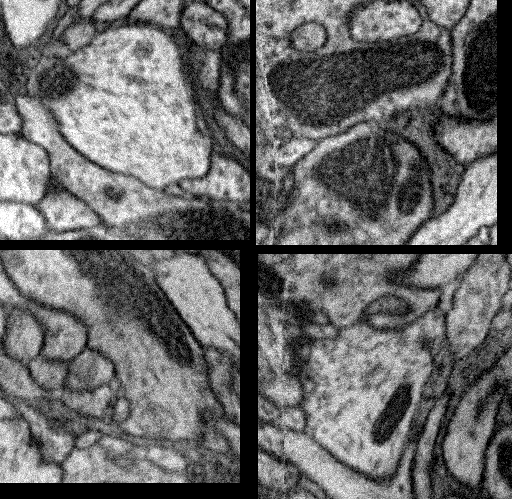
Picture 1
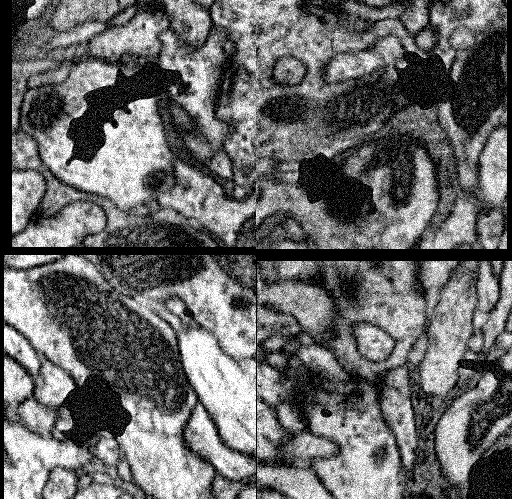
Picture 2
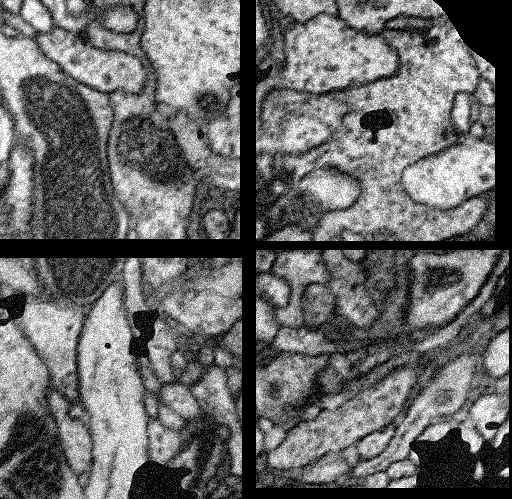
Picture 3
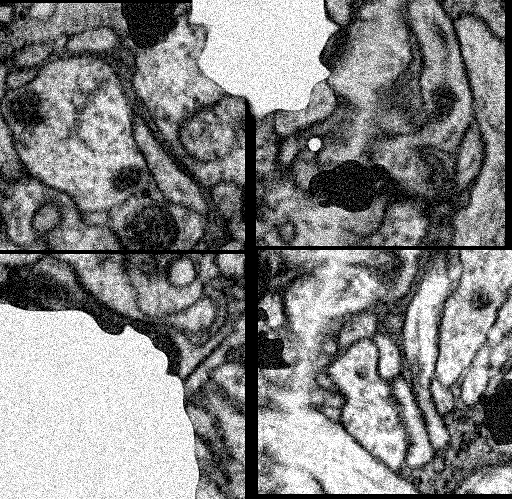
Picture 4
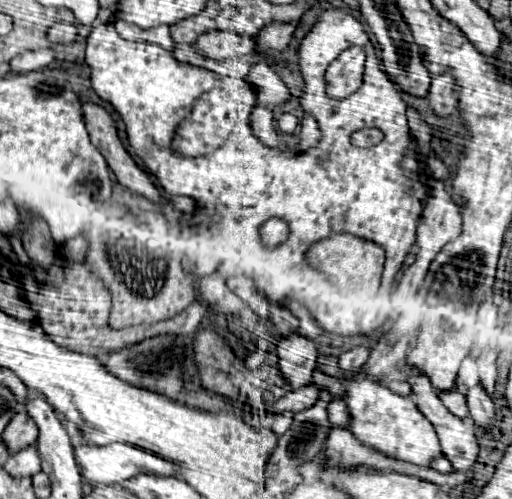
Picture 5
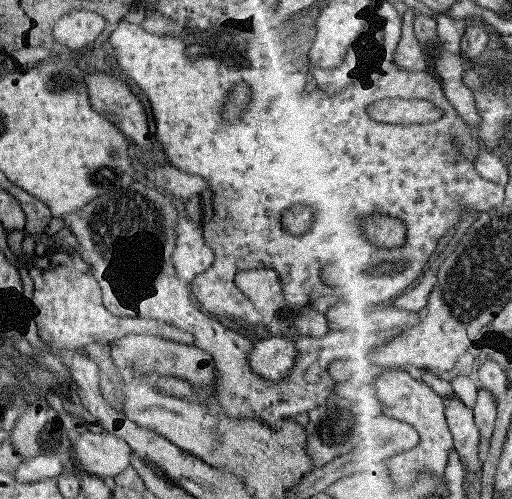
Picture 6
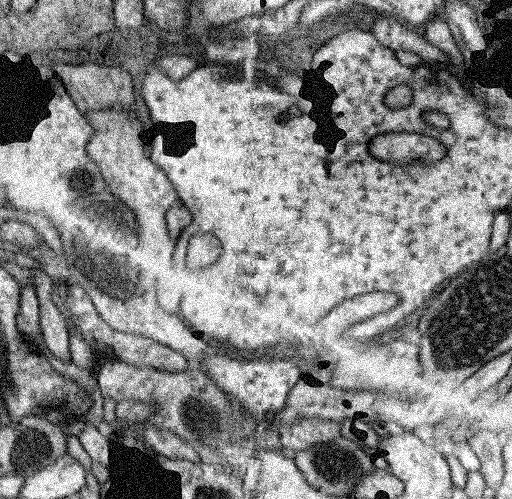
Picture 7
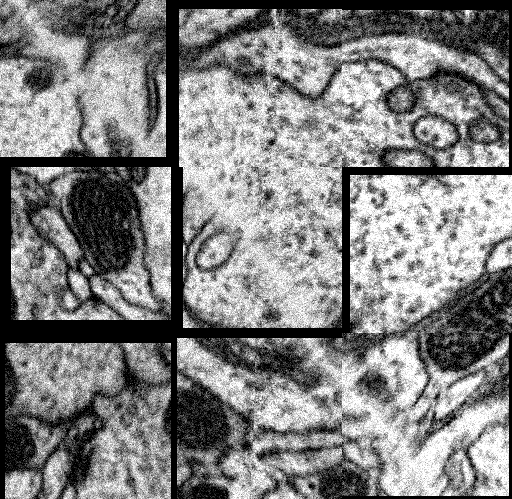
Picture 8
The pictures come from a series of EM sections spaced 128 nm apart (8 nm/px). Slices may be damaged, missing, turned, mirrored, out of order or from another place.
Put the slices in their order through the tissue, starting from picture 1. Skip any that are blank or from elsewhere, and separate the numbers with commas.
1, 2, 3, 4, 5, 6, 7, 8

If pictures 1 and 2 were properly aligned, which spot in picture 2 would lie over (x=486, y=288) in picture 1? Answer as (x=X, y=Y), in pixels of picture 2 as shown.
(x=453, y=323)

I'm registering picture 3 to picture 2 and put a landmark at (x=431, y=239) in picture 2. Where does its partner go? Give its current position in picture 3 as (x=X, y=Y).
(x=382, y=364)

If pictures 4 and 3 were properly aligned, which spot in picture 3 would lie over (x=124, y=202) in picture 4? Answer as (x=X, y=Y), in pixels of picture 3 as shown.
(x=176, y=107)

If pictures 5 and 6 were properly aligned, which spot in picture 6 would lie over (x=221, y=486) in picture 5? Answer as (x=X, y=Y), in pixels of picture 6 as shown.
(x=233, y=461)

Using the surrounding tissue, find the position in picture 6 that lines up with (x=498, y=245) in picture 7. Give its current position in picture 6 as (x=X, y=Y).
(x=509, y=202)

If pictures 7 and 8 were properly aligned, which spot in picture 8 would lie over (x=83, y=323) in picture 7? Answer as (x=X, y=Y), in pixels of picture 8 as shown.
(x=93, y=293)

